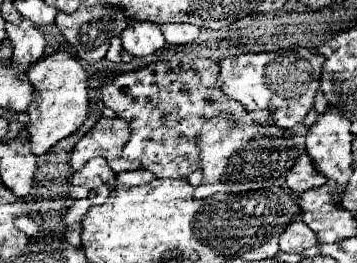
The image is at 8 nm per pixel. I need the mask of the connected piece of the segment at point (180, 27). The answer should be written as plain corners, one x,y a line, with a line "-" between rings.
161,24
165,40
169,46
185,46
199,38
199,26
193,24

